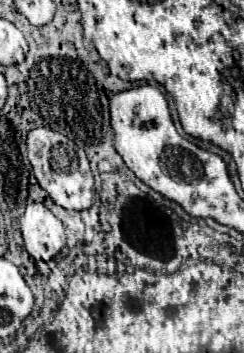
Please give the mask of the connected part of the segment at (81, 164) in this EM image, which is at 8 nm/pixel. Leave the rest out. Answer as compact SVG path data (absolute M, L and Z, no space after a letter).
M34 128L28 132L28 160L32 164L32 172L38 180L38 184L48 192L48 196L62 208L66 210L86 210L92 206L92 186L94 186L94 178L90 172L90 164L88 158L82 150L74 150L72 142L60 134L54 132L50 128Z

